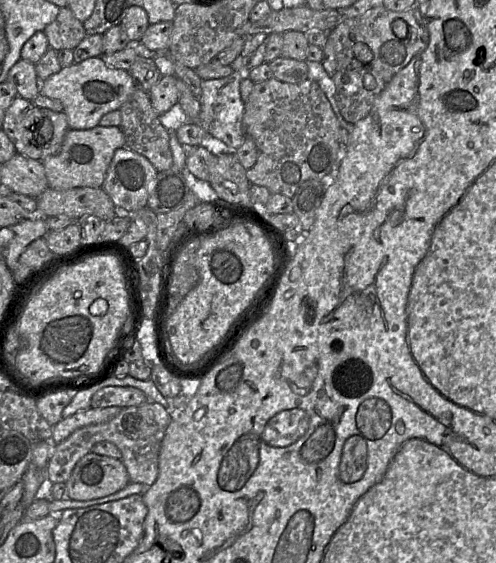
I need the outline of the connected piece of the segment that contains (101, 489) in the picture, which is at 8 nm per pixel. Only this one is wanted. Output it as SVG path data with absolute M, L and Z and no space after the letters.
M89 452L76 463L65 482L66 496L76 501L102 498L129 483L129 474L121 459Z

